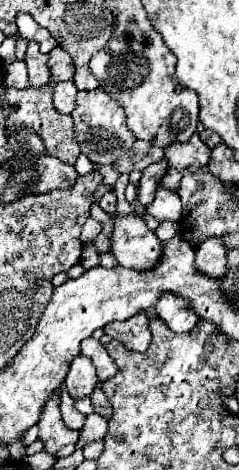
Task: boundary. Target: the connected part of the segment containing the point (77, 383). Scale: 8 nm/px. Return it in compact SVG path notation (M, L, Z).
M79 354L71 360L69 372L65 376L65 388L71 398L85 398L93 392L93 386L97 382L97 374L93 372L93 364L87 356Z

